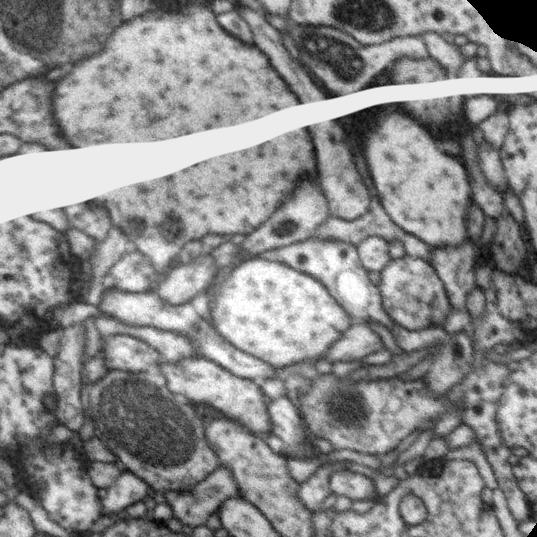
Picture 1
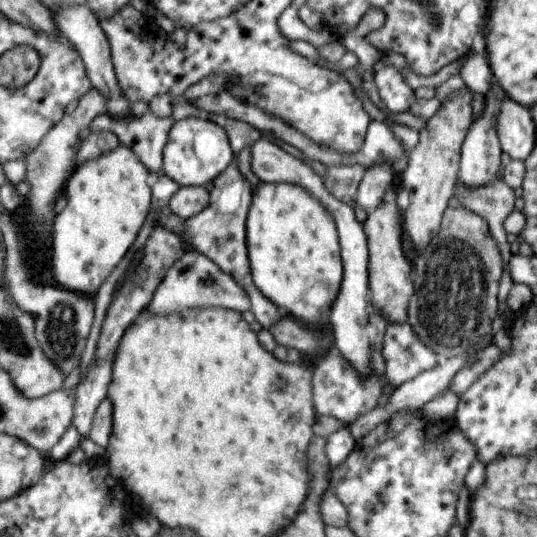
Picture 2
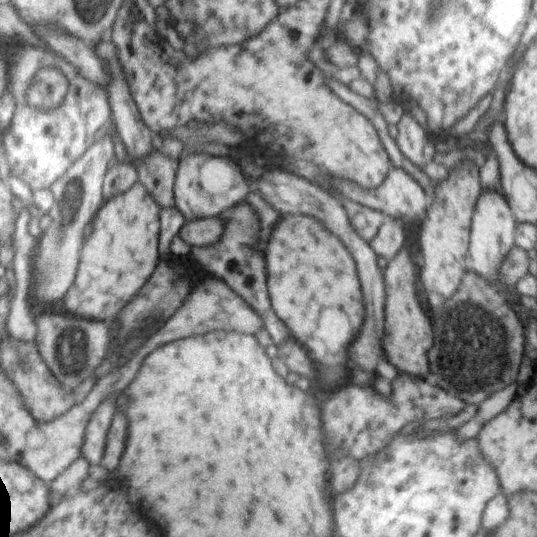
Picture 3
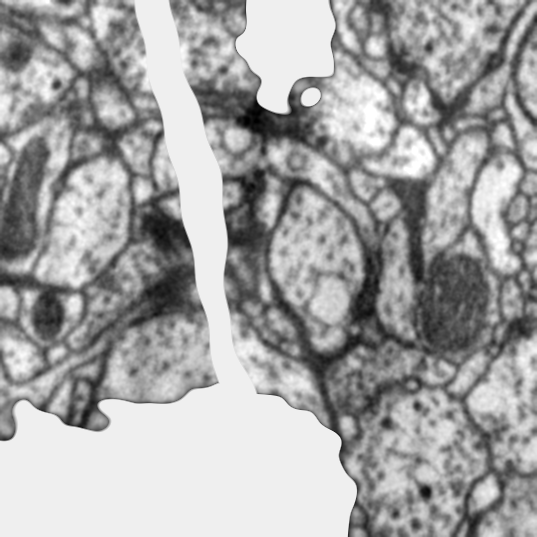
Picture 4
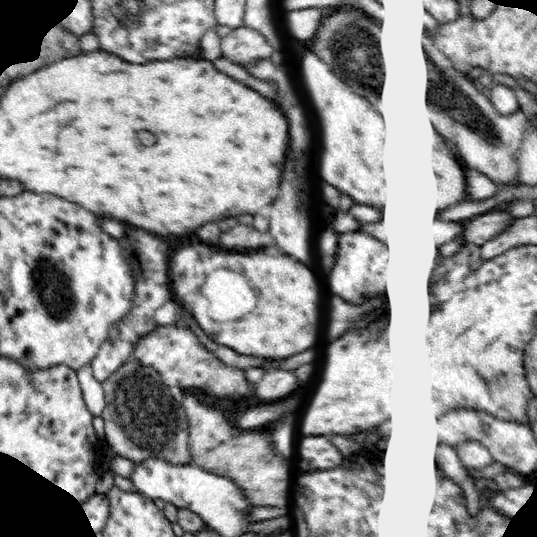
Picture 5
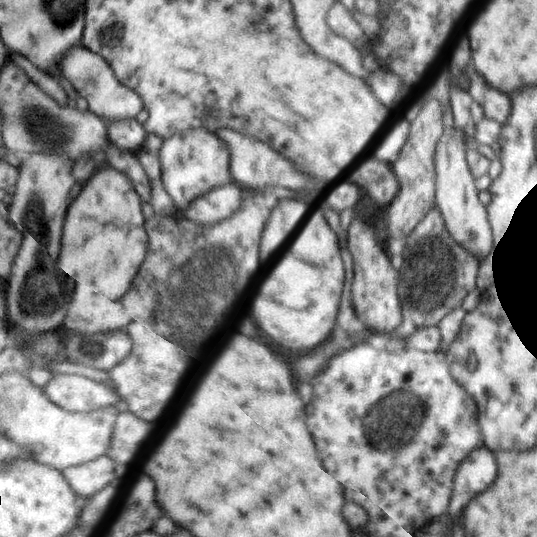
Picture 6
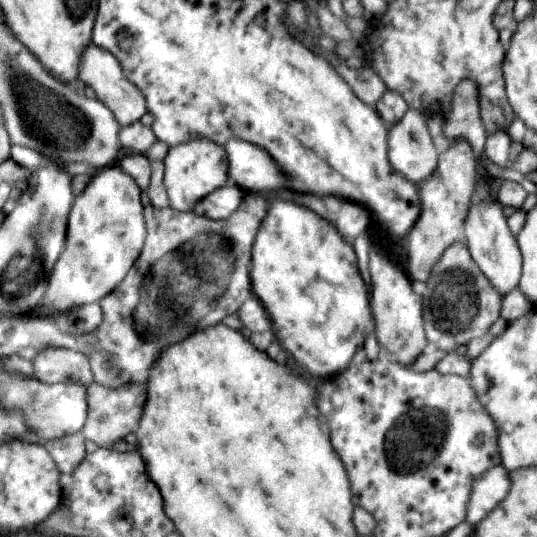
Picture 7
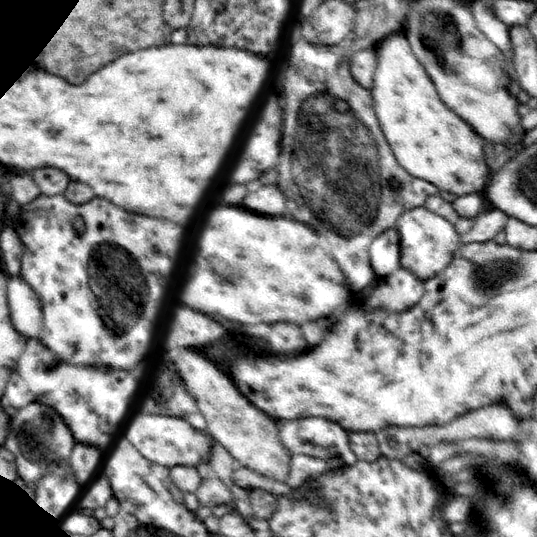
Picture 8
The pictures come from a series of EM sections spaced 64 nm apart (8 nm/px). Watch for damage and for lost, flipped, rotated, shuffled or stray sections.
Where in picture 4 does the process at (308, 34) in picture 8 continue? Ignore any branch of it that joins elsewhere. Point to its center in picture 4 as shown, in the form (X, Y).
(25, 362)

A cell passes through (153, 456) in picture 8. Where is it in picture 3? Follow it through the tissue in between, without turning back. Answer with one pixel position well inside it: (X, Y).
(494, 229)

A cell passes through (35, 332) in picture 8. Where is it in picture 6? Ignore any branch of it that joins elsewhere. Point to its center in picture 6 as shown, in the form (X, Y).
(478, 473)

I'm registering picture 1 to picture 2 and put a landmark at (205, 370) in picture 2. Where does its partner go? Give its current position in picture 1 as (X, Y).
(225, 169)

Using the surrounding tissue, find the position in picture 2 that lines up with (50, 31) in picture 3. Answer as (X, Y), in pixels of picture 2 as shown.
(22, 11)

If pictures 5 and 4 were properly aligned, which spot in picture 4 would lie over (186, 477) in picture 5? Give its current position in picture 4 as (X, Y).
(484, 230)

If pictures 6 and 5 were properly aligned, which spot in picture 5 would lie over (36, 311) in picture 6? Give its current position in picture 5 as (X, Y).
(335, 29)

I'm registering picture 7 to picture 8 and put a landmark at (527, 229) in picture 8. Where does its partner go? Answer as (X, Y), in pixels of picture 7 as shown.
(120, 109)

